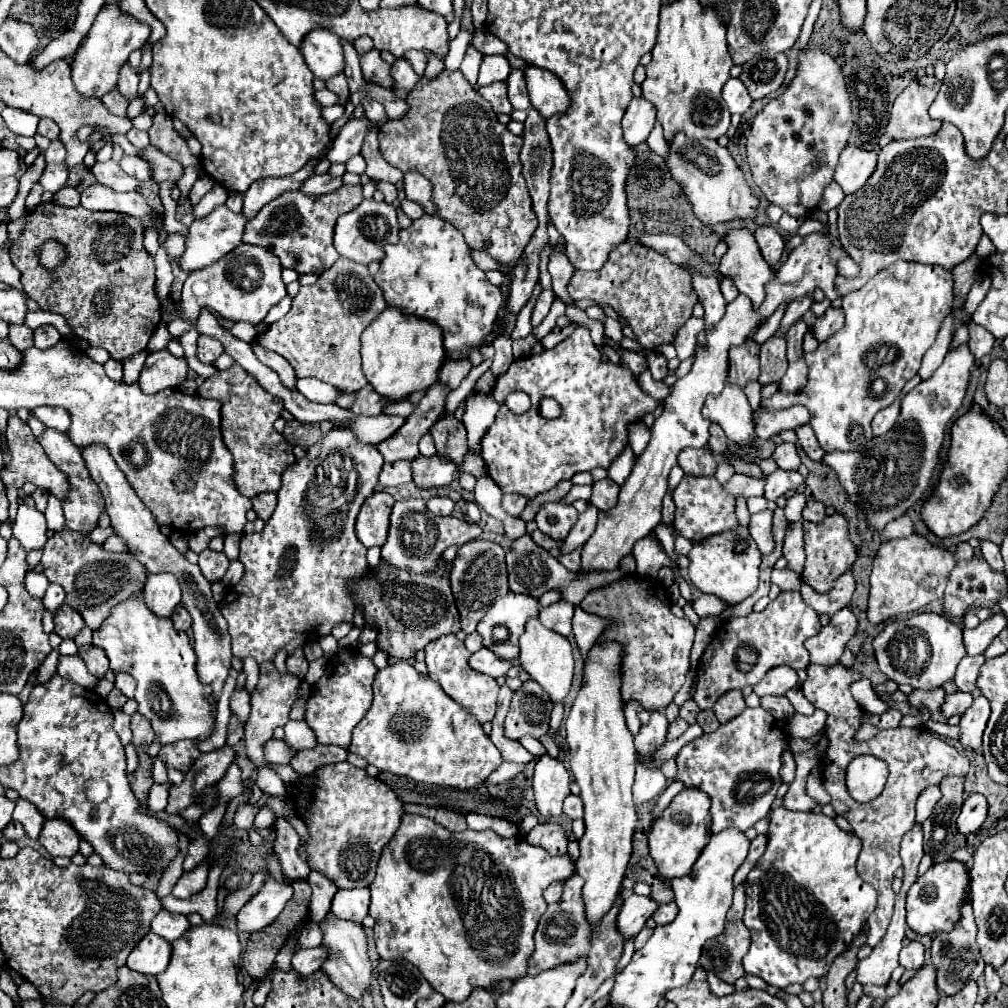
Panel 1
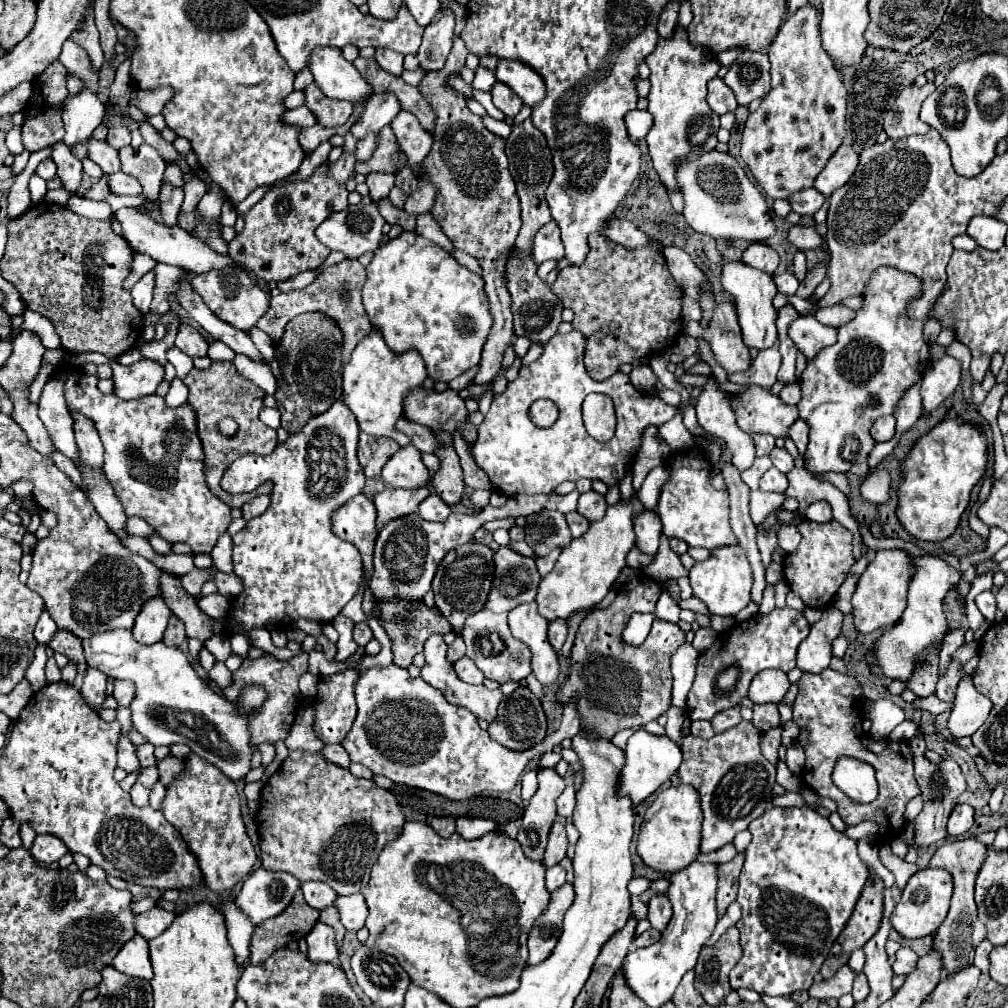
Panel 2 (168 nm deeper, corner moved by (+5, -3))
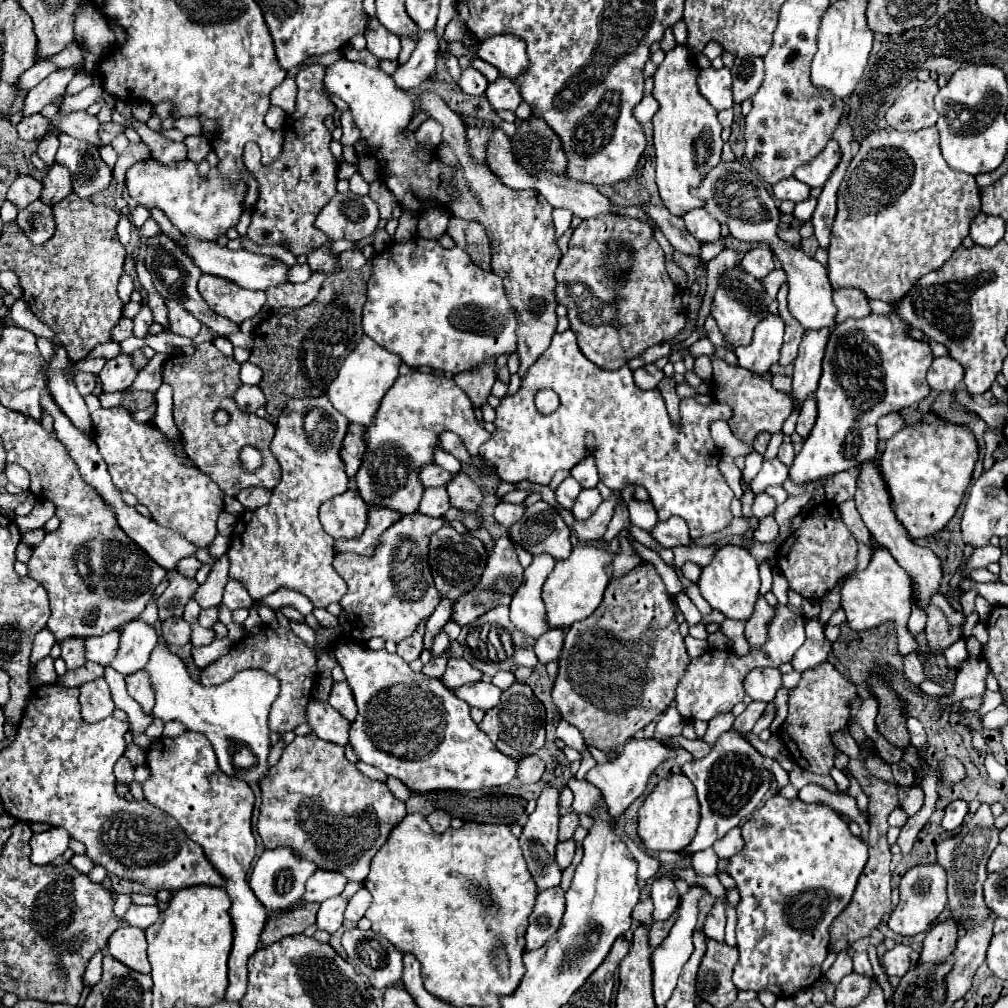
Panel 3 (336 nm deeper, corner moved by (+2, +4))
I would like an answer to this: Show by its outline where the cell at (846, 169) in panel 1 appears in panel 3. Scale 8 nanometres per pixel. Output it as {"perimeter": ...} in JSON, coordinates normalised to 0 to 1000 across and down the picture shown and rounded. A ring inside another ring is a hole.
{"perimeter":[[[822,139],[814,155],[807,159],[807,163],[799,163],[799,167],[791,167],[791,179],[803,183],[805,187],[816,187],[826,169],[834,161],[834,149],[830,139]]]}

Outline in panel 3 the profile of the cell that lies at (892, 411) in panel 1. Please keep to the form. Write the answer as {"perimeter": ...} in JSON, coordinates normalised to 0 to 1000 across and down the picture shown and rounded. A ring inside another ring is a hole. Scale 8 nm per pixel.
{"perimeter":[[[886,409],[886,411],[878,411],[872,415],[870,419],[870,427],[872,427],[872,437],[882,437],[888,429],[892,429],[896,425],[896,415]]]}

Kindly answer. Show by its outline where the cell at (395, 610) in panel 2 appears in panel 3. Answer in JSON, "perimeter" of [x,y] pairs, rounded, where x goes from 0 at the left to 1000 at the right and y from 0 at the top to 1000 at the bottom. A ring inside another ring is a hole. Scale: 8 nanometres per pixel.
{"perimeter":[[[418,617],[418,619],[414,621],[414,625],[412,625],[406,633],[402,633],[402,635],[398,635],[398,637],[394,639],[394,649],[396,649],[402,657],[410,657],[410,655],[416,653],[416,649],[418,649],[418,645],[420,645],[420,627],[422,627],[422,617]]]}

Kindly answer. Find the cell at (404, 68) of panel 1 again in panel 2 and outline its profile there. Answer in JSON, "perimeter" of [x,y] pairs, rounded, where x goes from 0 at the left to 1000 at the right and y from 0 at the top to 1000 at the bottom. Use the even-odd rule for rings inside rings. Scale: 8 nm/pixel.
{"perimeter":[[[373,47],[371,59],[375,61],[375,64],[377,64],[381,70],[385,70],[385,72],[389,72],[389,74],[397,74],[397,72],[401,70],[401,66],[399,66],[399,59],[401,59],[401,57],[399,57],[397,53],[393,53],[393,51],[383,49],[383,47]]]}

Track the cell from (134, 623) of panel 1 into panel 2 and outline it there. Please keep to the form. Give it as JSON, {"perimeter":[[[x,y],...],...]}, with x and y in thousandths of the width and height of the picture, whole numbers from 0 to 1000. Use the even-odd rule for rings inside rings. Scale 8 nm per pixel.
{"perimeter":[[[117,624],[93,630],[81,636],[87,662],[103,666],[111,674],[129,674],[135,680],[135,693],[129,699],[133,721],[151,739],[183,737],[194,749],[214,759],[226,773],[238,775],[248,761],[248,711],[264,695],[260,680],[242,682],[236,697],[226,695],[206,682],[204,676],[188,662],[185,650],[175,642],[165,642],[161,636],[141,640],[133,636],[131,626]]]}

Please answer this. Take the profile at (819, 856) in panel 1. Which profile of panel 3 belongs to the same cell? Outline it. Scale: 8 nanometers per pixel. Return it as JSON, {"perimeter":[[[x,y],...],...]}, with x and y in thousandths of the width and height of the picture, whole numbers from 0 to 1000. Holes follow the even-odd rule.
{"perimeter":[[[773,788],[763,792],[757,798],[757,802],[747,806],[747,810],[735,819],[735,825],[737,825],[737,831],[739,831],[739,841],[731,849],[727,849],[725,857],[723,857],[723,869],[729,871],[731,883],[735,887],[735,895],[731,899],[733,954],[731,954],[729,964],[727,964],[727,976],[733,982],[747,982],[747,984],[765,982],[769,988],[775,988],[775,990],[789,988],[789,984],[793,984],[795,980],[803,980],[805,976],[809,976],[814,970],[814,956],[816,956],[816,952],[820,948],[820,938],[822,938],[822,919],[838,903],[838,899],[844,895],[846,883],[850,879],[850,873],[852,873],[852,869],[854,869],[854,865],[856,865],[856,861],[860,857],[860,837],[852,829],[846,829],[842,825],[840,815],[826,802],[822,802],[818,798],[799,798],[793,792],[779,794]]]}

